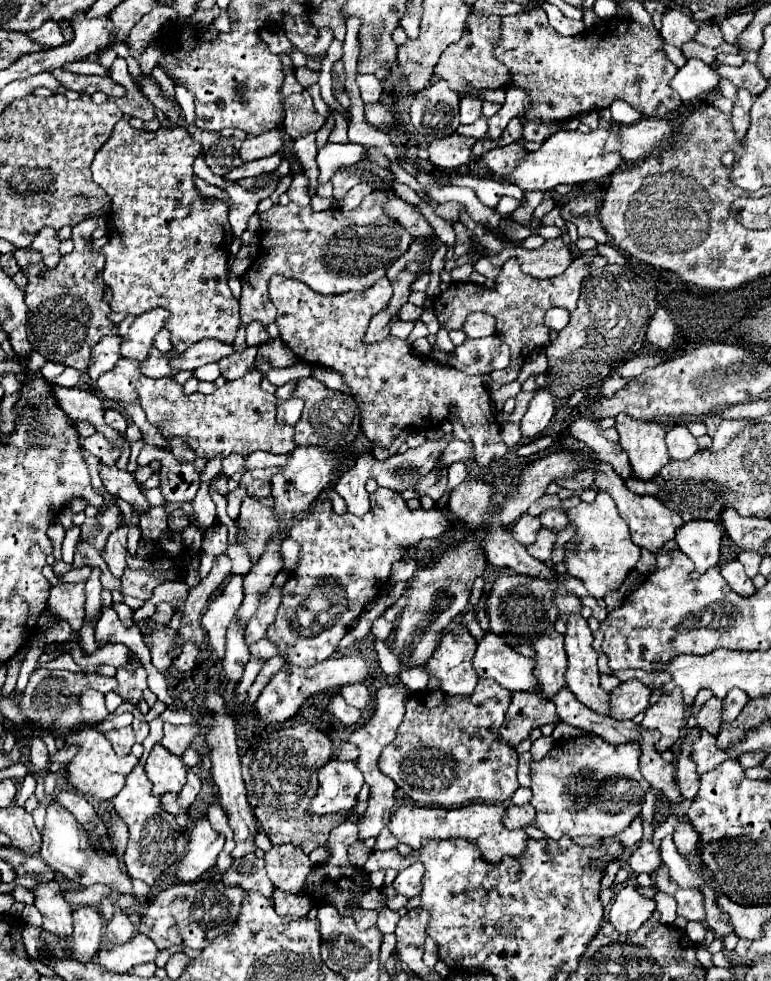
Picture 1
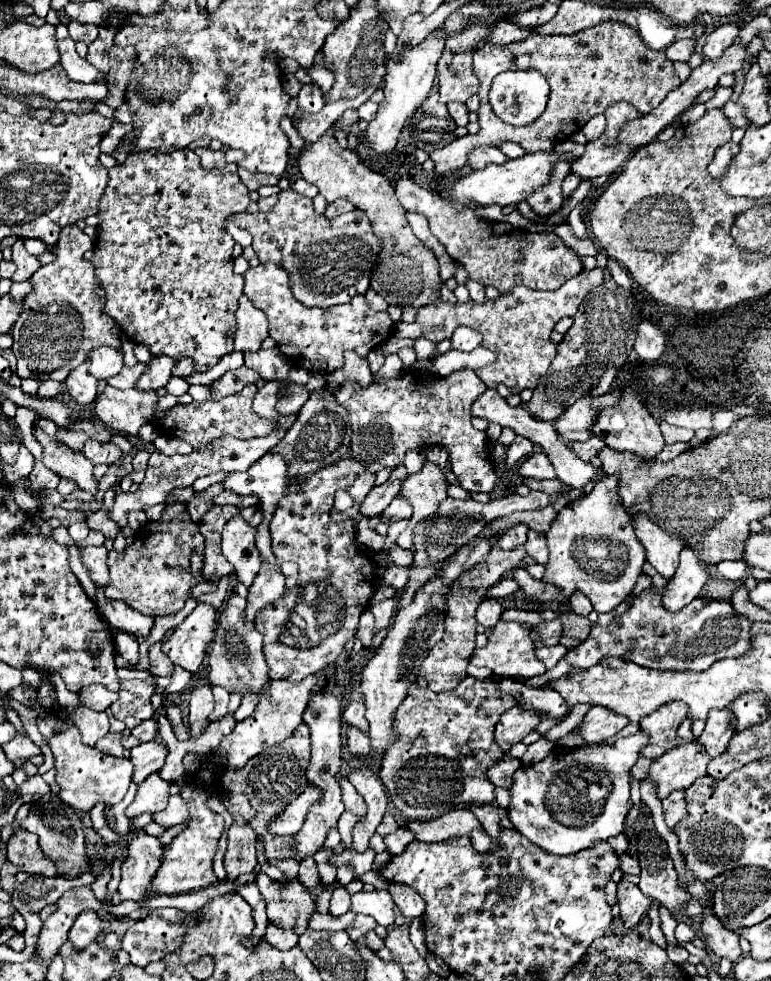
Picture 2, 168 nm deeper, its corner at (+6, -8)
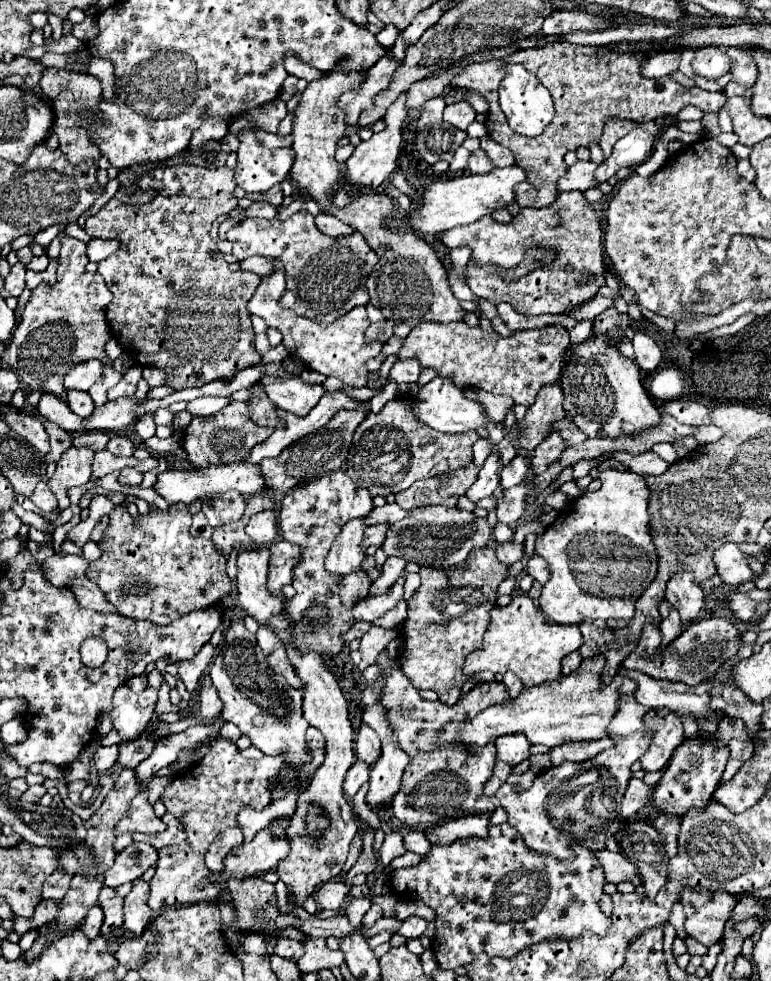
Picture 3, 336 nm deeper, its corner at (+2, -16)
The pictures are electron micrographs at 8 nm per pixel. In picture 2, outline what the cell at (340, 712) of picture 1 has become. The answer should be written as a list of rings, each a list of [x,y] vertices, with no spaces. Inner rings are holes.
[[[347,724],[347,746],[351,750],[351,754],[357,756],[367,756],[371,752],[371,744],[369,744],[369,734],[357,730],[355,726]]]

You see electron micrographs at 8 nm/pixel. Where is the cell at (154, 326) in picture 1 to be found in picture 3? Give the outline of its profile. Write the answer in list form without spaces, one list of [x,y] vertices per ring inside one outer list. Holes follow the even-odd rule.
[[[87,360],[83,364],[77,364],[63,376],[63,386],[67,390],[89,390],[95,382],[101,380],[101,362],[99,360]]]

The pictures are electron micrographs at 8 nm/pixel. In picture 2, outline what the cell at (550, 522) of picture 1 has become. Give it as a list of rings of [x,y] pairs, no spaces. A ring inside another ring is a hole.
[[[529,530],[529,538],[527,538],[527,544],[525,544],[527,552],[531,558],[537,560],[537,564],[547,564],[547,556],[549,556],[549,550],[547,550],[547,538],[543,532],[537,532],[537,530]]]

